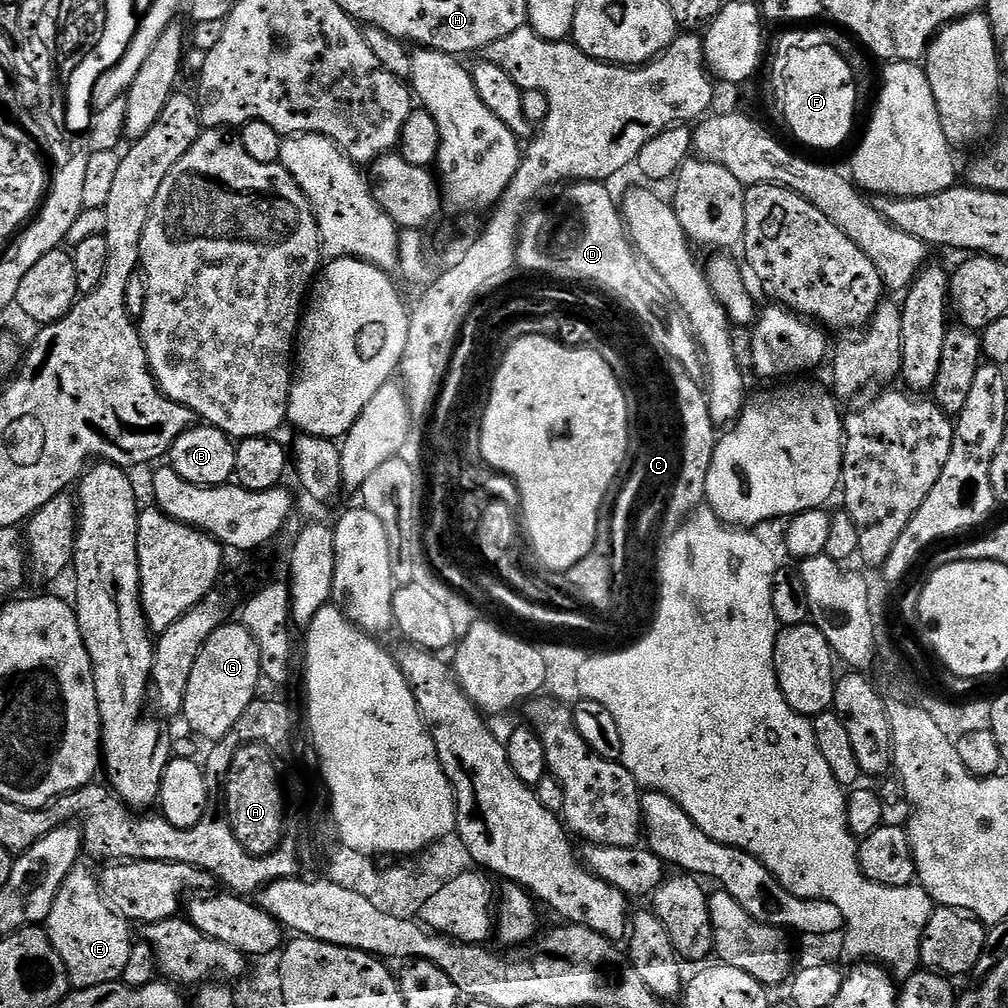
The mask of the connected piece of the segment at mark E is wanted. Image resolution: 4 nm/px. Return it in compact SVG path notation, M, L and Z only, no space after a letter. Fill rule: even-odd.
M84 866L75 868L62 882L46 921L48 937L66 966L73 989L115 984L123 977L134 943L131 930L129 921L104 897L97 873L87 872Z

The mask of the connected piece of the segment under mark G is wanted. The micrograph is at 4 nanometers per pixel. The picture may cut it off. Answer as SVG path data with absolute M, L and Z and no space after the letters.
M225 622L210 634L198 654L198 662L194 662L190 686L186 686L182 719L202 739L217 742L230 732L252 700L257 699L256 687L260 682L259 646L254 634L241 622Z

